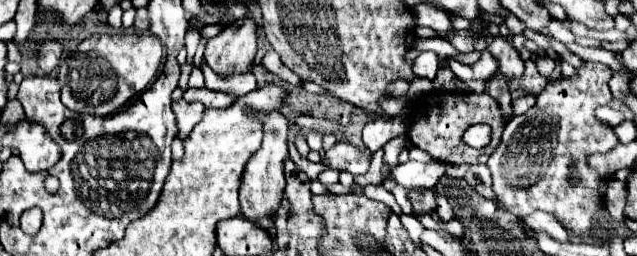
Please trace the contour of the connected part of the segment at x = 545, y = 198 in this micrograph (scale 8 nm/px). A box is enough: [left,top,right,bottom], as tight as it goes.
[487,61,619,235]

